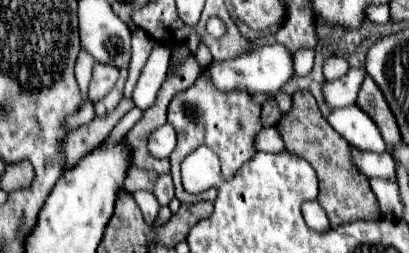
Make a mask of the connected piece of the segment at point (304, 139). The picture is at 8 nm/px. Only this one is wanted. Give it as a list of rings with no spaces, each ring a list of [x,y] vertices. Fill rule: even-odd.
[[[309,92],[293,94],[293,110],[277,124],[285,148],[301,158],[305,158],[319,178],[319,204],[327,212],[331,228],[337,228],[355,220],[377,220],[379,204],[369,188],[369,178],[357,170],[351,158],[349,144],[341,138],[329,122],[321,116],[315,98]]]

